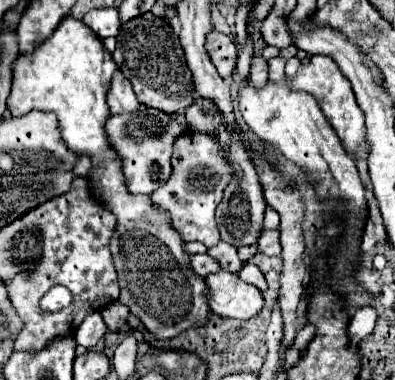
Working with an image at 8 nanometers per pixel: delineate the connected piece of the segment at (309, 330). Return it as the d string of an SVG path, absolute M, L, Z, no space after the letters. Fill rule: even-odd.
M306 324L302 330L298 330L298 332L296 332L294 348L296 348L298 352L304 352L304 350L306 350L306 346L308 346L308 342L310 342L312 338L314 338L314 326Z

